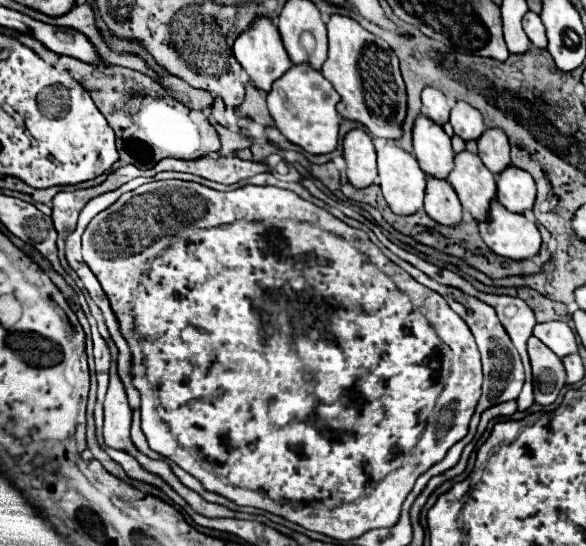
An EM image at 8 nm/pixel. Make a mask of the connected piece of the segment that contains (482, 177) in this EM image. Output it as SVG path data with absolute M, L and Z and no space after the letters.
M468 150L456 154L448 182L464 210L468 210L476 222L490 222L490 202L496 198L496 180L476 154Z

